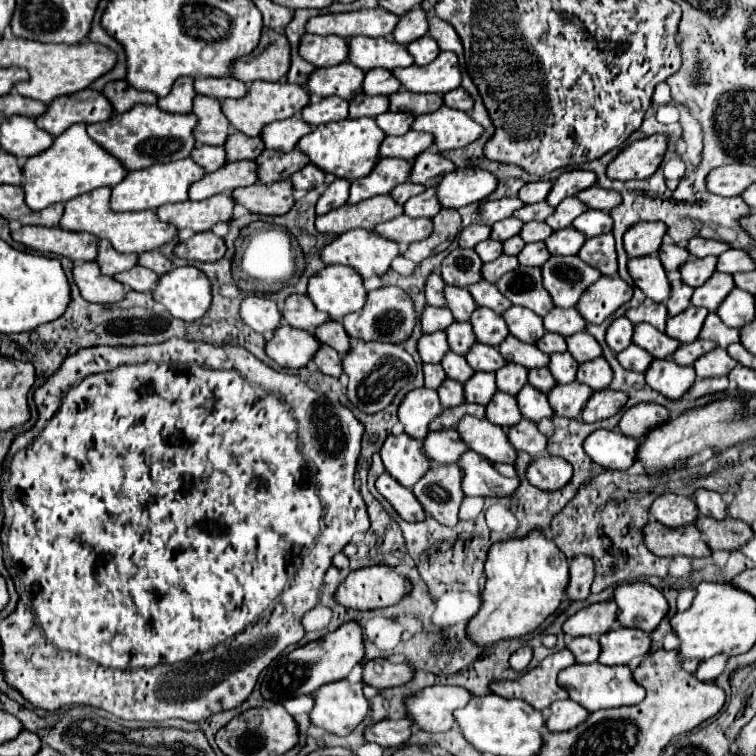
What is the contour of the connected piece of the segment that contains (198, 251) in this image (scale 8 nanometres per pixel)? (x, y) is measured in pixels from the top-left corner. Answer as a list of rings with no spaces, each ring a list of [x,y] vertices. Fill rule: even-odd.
[[[199,232],[187,242],[179,242],[175,248],[175,256],[197,262],[217,262],[223,258],[225,250],[227,246],[223,238],[215,236],[213,232]]]

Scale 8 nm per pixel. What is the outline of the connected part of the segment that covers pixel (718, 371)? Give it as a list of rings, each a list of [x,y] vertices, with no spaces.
[[[715,348],[711,352],[707,352],[705,356],[701,356],[693,368],[697,372],[697,378],[717,378],[717,376],[727,376],[733,368],[737,366],[737,362],[721,348]]]

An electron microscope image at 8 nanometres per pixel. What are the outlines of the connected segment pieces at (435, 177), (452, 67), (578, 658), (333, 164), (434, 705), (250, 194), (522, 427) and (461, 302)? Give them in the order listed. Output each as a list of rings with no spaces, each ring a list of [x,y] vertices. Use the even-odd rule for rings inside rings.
[[[427,150],[427,152],[421,152],[421,156],[417,156],[413,160],[411,182],[433,186],[441,180],[439,176],[445,176],[453,170],[455,170],[455,164],[449,158],[445,158],[443,154],[433,154]]]
[[[441,52],[437,60],[427,66],[409,66],[409,68],[395,68],[393,76],[403,84],[403,88],[411,92],[451,92],[461,86],[461,70],[459,58],[455,52]]]
[[[571,638],[565,646],[569,652],[573,652],[575,662],[589,664],[599,658],[599,642],[595,638]]]
[[[359,118],[359,120],[341,120],[329,122],[325,126],[315,126],[309,136],[303,136],[297,144],[301,152],[305,152],[317,168],[323,172],[331,172],[337,178],[357,180],[367,176],[379,160],[379,146],[385,140],[385,132],[377,126],[375,118]]]
[[[427,686],[421,692],[405,698],[407,716],[419,730],[447,732],[453,728],[453,710],[465,706],[471,694],[457,686]]]
[[[289,180],[275,182],[275,184],[253,184],[247,188],[237,188],[231,194],[237,204],[245,206],[251,214],[265,214],[265,216],[283,216],[287,214],[293,204],[293,184]]]
[[[521,420],[517,426],[507,430],[511,444],[517,450],[523,450],[527,454],[531,454],[533,458],[543,456],[547,452],[547,438],[537,430],[537,424],[531,420]]]
[[[445,286],[445,300],[457,322],[467,322],[471,312],[475,312],[475,308],[477,308],[477,304],[475,304],[473,296],[469,296],[467,288]]]

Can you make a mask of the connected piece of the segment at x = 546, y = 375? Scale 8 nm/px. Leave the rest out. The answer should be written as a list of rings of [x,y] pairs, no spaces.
[[[533,368],[529,370],[529,384],[547,394],[557,386],[557,380],[553,380],[553,374],[547,368]]]

